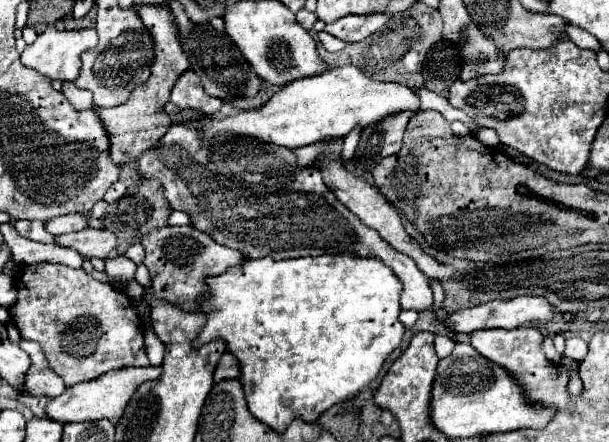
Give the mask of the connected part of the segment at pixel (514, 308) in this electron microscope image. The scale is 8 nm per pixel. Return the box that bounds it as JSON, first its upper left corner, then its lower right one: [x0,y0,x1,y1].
[449,296,555,332]

